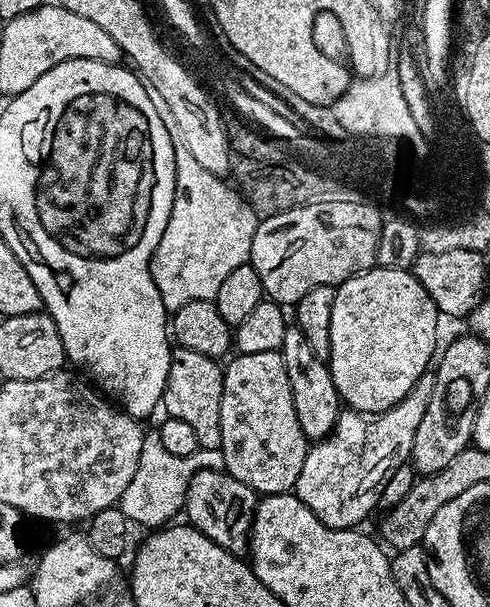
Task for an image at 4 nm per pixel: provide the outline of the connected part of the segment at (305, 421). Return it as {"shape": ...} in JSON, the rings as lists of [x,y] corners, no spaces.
{"shape":[[[296,325],[286,326],[280,353],[283,365],[287,365],[287,381],[291,381],[291,401],[295,401],[295,417],[299,417],[299,429],[303,429],[305,438],[310,441],[327,438],[343,410],[328,362],[315,357],[311,345],[307,345],[303,333]]]}

